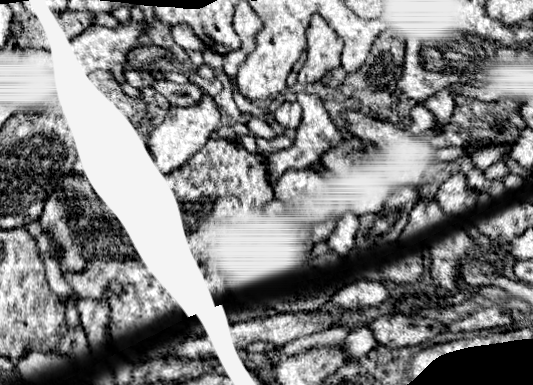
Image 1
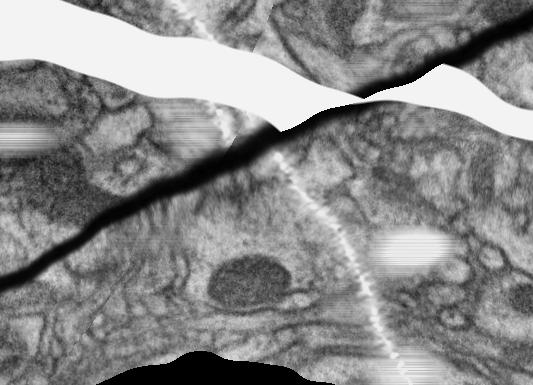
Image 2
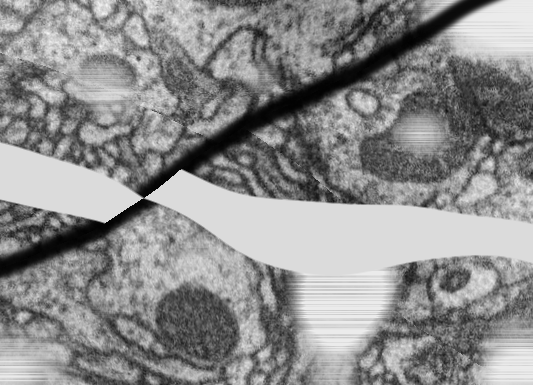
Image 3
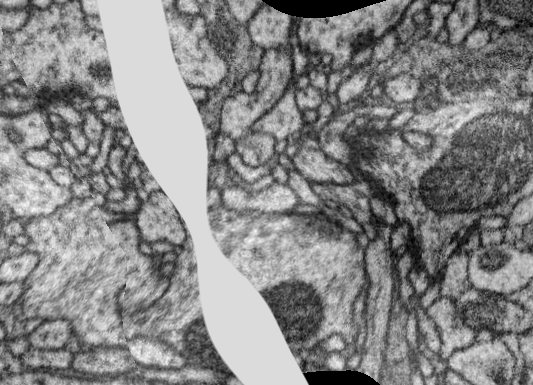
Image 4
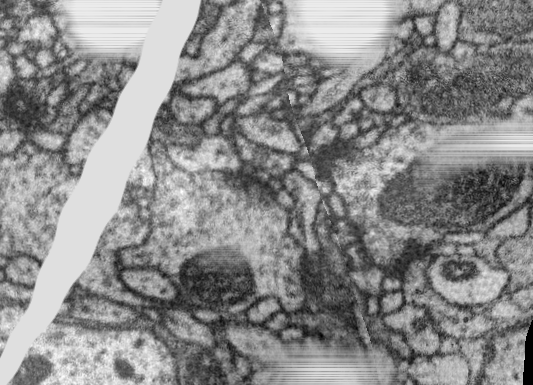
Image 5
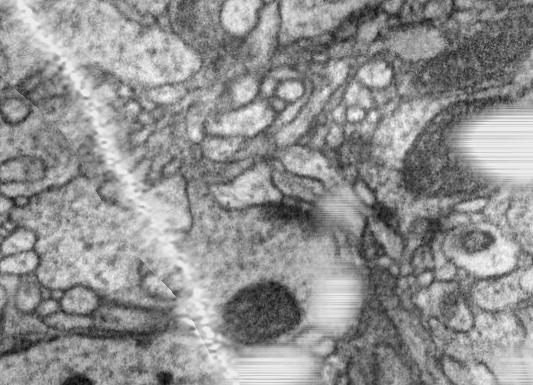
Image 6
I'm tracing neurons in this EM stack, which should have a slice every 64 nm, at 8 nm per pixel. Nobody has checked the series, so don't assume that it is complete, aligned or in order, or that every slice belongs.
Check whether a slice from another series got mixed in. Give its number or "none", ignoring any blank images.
none

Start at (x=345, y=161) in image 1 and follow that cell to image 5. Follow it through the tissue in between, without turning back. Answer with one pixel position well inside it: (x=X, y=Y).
(x=184, y=110)

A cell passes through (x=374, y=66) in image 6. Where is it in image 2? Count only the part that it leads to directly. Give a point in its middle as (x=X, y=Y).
(x=116, y=131)

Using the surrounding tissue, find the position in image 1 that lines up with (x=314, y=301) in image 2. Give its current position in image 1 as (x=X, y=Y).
(x=389, y=291)

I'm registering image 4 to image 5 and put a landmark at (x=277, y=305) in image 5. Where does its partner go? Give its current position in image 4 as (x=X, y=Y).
(x=336, y=343)

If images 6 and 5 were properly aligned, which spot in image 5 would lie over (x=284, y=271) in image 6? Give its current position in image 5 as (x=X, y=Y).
(x=240, y=240)

